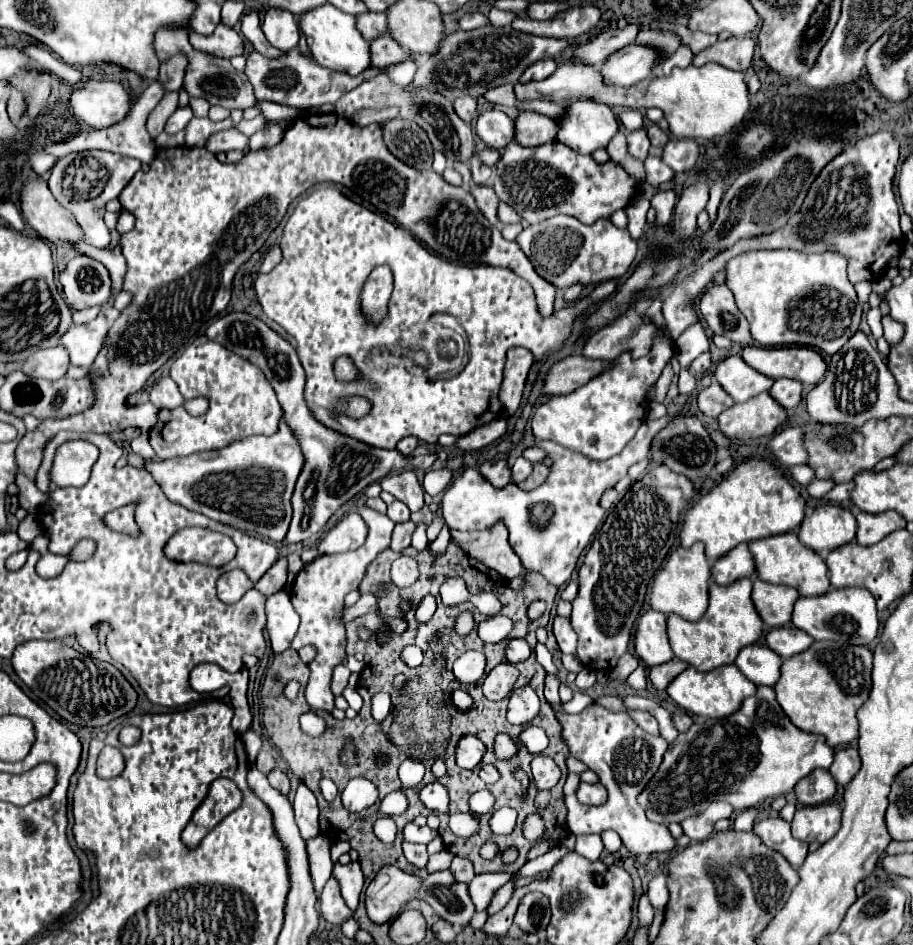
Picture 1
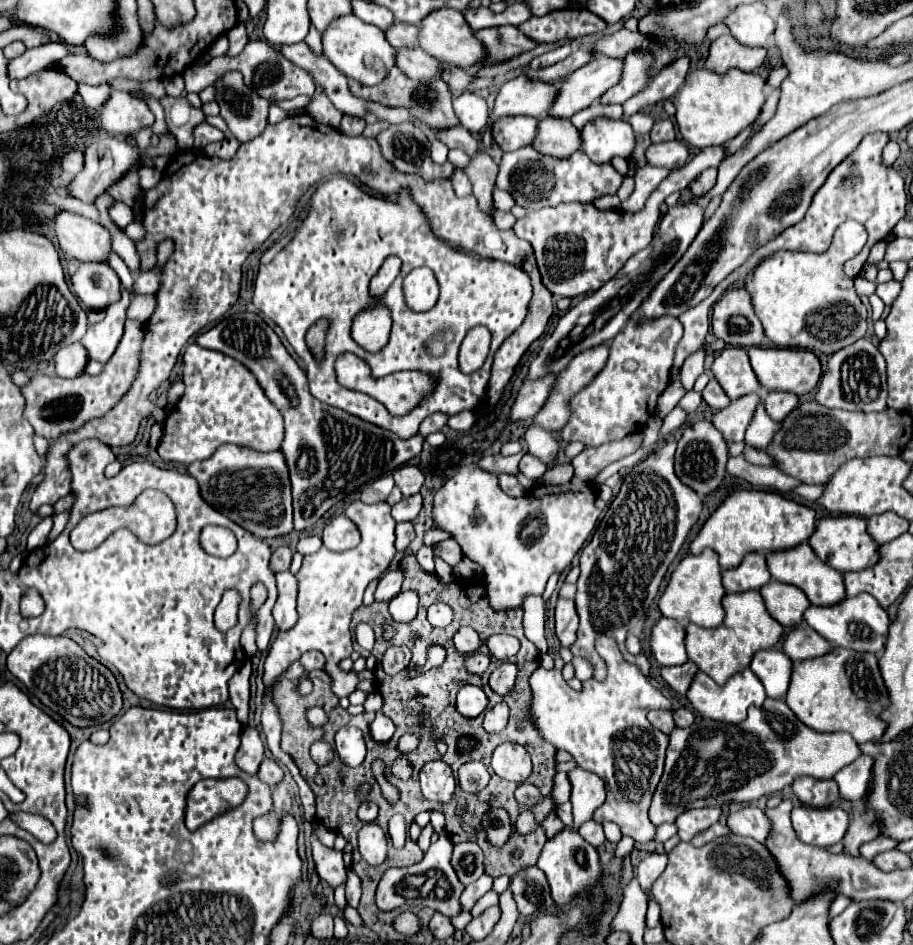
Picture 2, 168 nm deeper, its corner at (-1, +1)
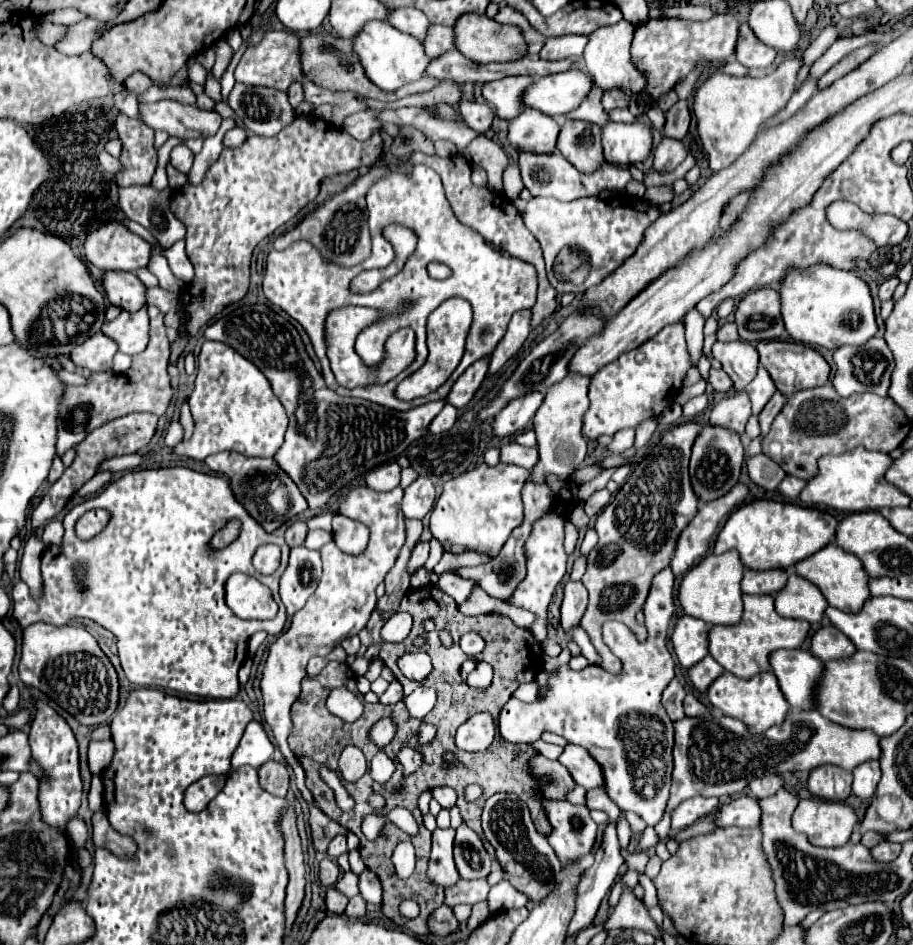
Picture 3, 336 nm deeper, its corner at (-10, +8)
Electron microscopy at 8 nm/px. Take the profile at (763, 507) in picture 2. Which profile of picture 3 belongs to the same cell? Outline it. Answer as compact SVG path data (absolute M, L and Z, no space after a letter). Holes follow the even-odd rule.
M756 499L742 505L726 519L722 531L714 541L712 551L720 555L728 549L736 549L740 553L742 565L748 569L788 569L828 545L834 537L836 525L838 521L830 513L820 511L816 507L804 507L798 503L782 503L772 499Z

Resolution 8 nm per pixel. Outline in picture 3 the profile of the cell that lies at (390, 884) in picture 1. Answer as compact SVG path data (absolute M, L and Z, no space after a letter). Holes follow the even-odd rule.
M436 829L432 833L432 853L428 861L428 879L444 889L460 881L460 873L454 863L454 829Z

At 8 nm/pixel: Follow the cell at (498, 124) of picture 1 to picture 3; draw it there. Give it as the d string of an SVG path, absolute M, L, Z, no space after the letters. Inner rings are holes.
M524 109L508 125L508 141L518 151L552 153L560 125L554 117L534 109Z

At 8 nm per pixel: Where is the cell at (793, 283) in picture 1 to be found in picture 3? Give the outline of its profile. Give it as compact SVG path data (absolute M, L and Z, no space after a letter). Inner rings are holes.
M826 263L796 269L782 279L778 293L784 327L798 343L838 349L842 345L862 345L878 331L870 289L866 281L850 271Z

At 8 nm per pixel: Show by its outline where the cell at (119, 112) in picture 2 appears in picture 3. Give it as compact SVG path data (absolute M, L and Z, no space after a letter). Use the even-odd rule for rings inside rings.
M162 99L156 103L140 103L140 121L154 131L166 131L182 139L216 135L222 117L216 111L182 105L178 101Z

